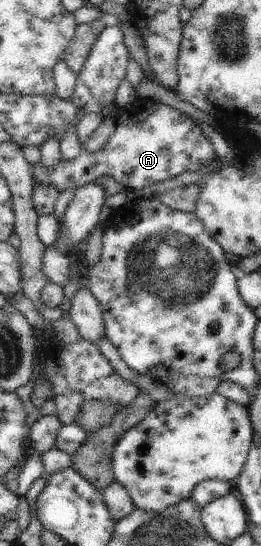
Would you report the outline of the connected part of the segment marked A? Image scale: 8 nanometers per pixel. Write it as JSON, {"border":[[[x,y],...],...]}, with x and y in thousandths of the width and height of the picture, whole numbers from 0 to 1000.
{"border":[[[517,179],[502,189],[452,200],[437,245],[418,253],[414,264],[375,282],[349,284],[314,275],[310,284],[272,299],[230,299],[203,313],[184,313],[161,299],[138,299],[123,315],[138,335],[203,337],[226,352],[268,342],[310,342],[352,335],[360,328],[391,322],[429,324],[475,341],[490,352],[540,350],[559,342],[625,335],[644,328],[674,326],[705,317],[770,311],[828,288],[812,256],[782,247],[759,227],[678,198],[617,187],[559,179]]]}

